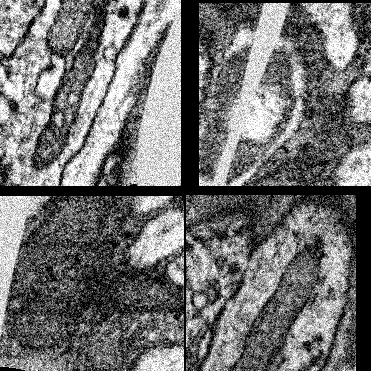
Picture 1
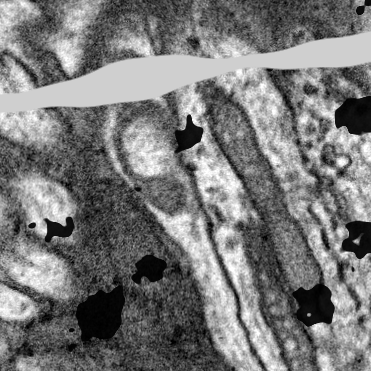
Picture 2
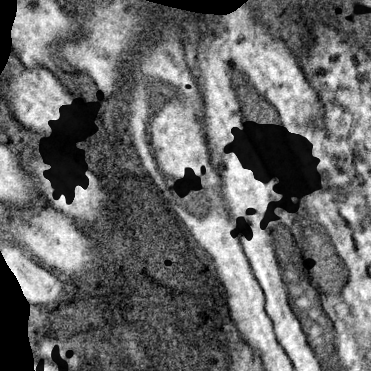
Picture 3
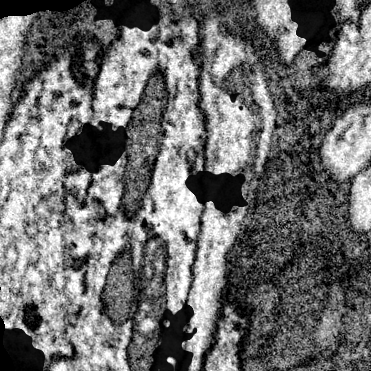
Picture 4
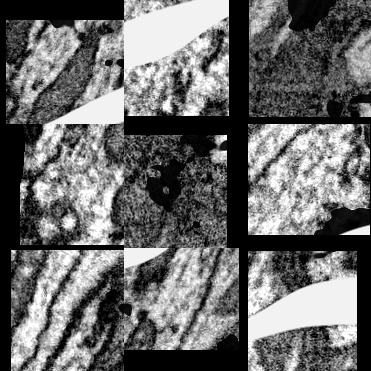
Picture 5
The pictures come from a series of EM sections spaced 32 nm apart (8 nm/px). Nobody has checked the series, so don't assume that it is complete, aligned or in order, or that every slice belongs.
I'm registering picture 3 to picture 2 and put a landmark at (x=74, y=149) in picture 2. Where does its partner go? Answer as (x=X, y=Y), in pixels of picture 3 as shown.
(x=105, y=143)

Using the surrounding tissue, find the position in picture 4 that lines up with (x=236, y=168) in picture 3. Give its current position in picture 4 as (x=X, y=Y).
(x=180, y=176)

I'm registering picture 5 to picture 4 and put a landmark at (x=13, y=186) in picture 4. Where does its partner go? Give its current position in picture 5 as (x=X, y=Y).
(x=273, y=207)

